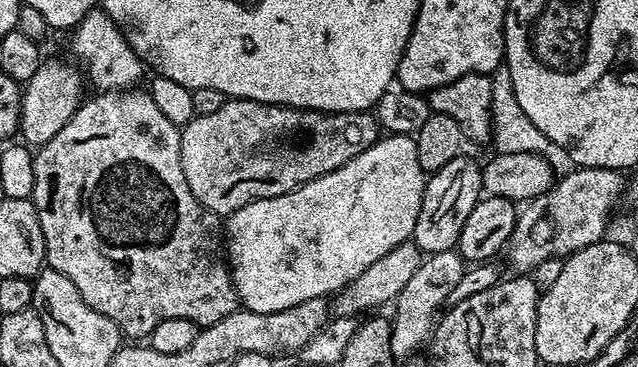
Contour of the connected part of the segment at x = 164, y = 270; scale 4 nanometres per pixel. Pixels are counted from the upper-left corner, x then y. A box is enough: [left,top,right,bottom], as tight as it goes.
[30,90,237,337]

